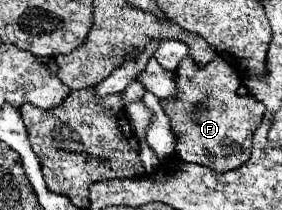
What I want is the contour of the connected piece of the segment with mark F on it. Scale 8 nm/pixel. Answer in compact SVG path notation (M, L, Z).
M190 57L182 59L176 73L174 99L162 99L164 113L170 117L176 137L176 155L186 163L206 165L212 171L224 173L236 169L250 159L250 135L258 129L264 105L252 95L242 93L240 75L222 59L198 67Z

